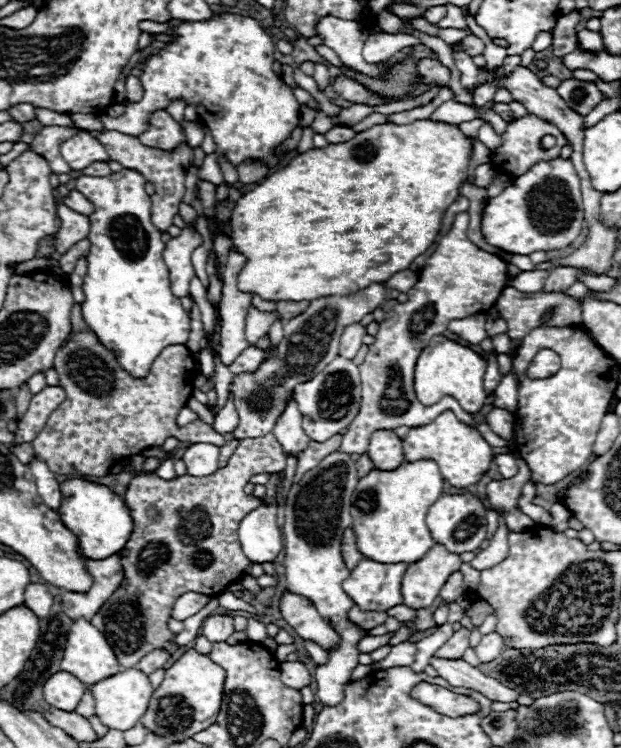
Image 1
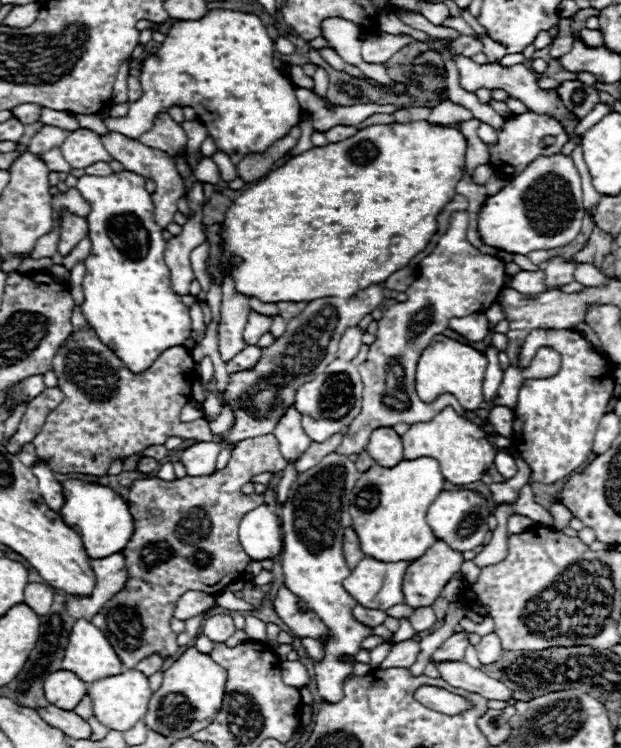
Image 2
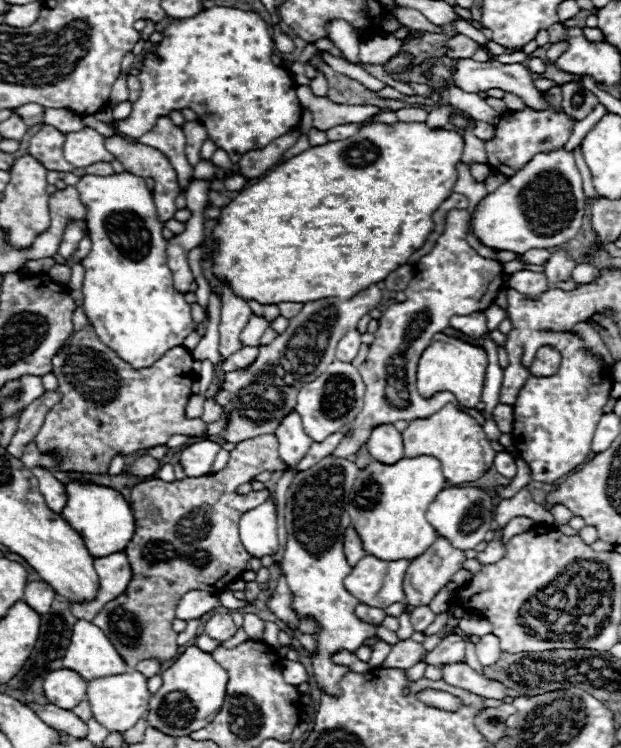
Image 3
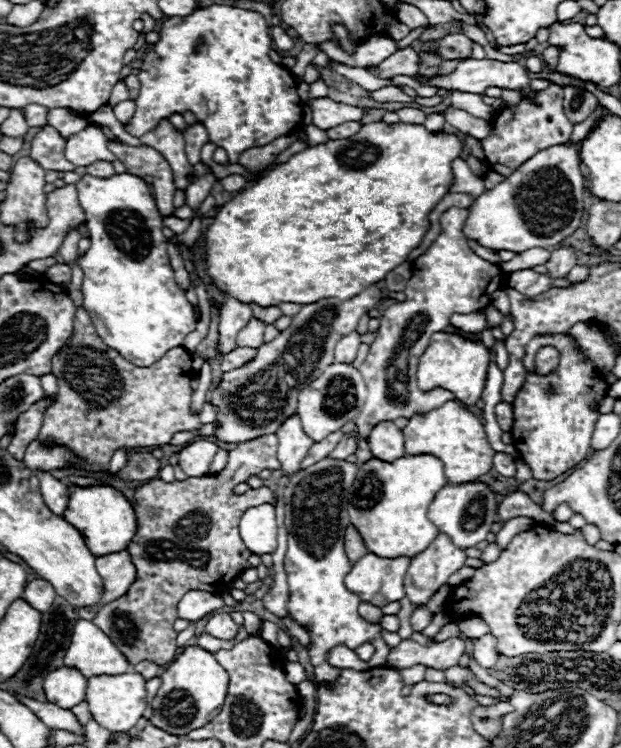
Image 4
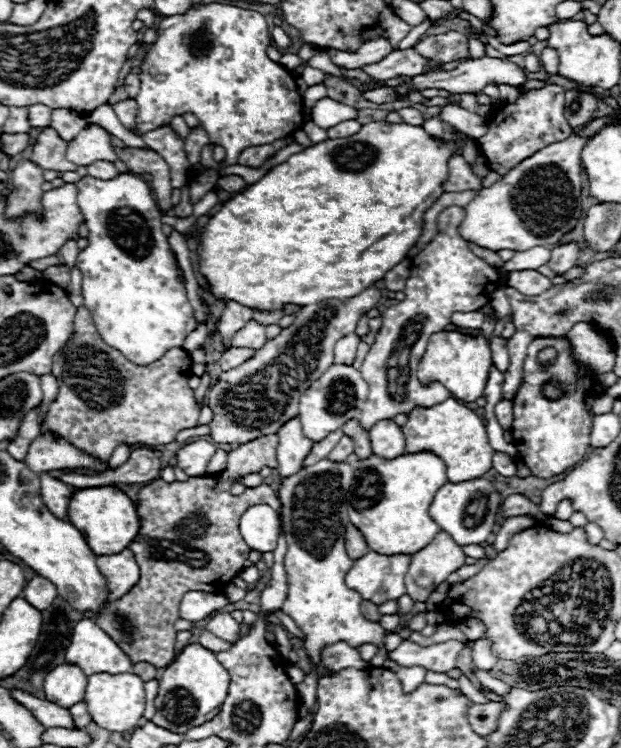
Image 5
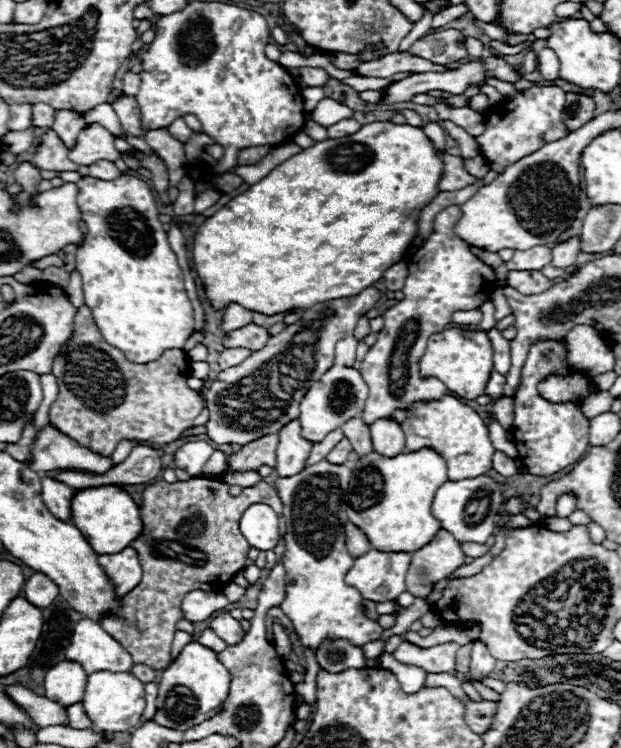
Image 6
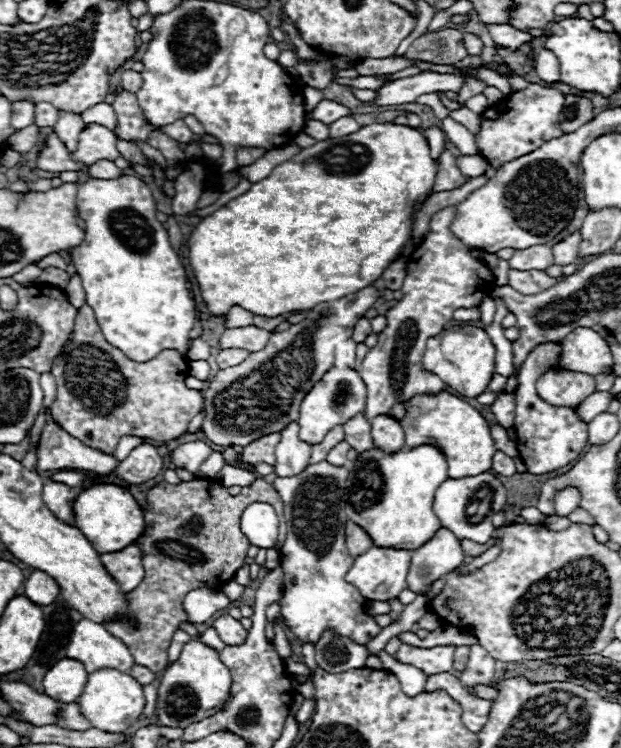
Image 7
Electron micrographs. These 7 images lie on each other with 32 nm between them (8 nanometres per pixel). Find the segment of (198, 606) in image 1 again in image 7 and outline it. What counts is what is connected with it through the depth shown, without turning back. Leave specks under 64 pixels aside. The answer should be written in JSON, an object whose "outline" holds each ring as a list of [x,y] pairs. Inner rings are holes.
{"outline":[[[190,590],[184,598],[184,610],[188,612],[190,622],[206,622],[212,618],[218,610],[226,608],[230,604],[230,598],[220,590]]]}

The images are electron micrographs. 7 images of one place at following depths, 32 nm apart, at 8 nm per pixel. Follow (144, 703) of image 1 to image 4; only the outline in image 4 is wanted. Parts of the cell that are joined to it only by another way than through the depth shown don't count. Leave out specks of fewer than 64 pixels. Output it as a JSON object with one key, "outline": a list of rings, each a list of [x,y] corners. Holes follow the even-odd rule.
{"outline":[[[136,672],[116,674],[116,676],[94,676],[88,680],[86,702],[90,706],[92,720],[110,732],[128,732],[144,716],[146,710],[146,680]]]}

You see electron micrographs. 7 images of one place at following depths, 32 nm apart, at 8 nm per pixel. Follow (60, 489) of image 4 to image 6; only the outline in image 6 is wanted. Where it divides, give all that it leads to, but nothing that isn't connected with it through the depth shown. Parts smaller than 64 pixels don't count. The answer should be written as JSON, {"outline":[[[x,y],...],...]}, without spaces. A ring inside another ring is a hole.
{"outline":[[[48,476],[42,478],[42,500],[56,518],[70,522],[70,518],[72,518],[70,504],[72,504],[74,494],[76,494],[74,488],[66,486],[54,478],[48,478]]]}

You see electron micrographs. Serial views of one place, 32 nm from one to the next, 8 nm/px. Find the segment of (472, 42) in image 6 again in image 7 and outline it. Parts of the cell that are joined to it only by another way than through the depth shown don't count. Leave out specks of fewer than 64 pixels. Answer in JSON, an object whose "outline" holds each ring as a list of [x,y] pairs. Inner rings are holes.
{"outline":[[[464,33],[464,45],[470,55],[480,55],[482,52],[482,40],[476,34]]]}

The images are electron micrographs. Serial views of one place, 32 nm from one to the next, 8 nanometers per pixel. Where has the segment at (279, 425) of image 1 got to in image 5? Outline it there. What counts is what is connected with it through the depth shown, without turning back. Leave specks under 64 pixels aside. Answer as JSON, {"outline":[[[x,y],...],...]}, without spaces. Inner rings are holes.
{"outline":[[[292,418],[290,422],[286,422],[286,426],[282,426],[282,430],[278,430],[278,450],[276,450],[278,474],[282,478],[298,474],[298,470],[304,468],[302,462],[310,454],[312,444],[314,442],[310,442],[302,434],[302,426],[300,426],[298,418]]]}

